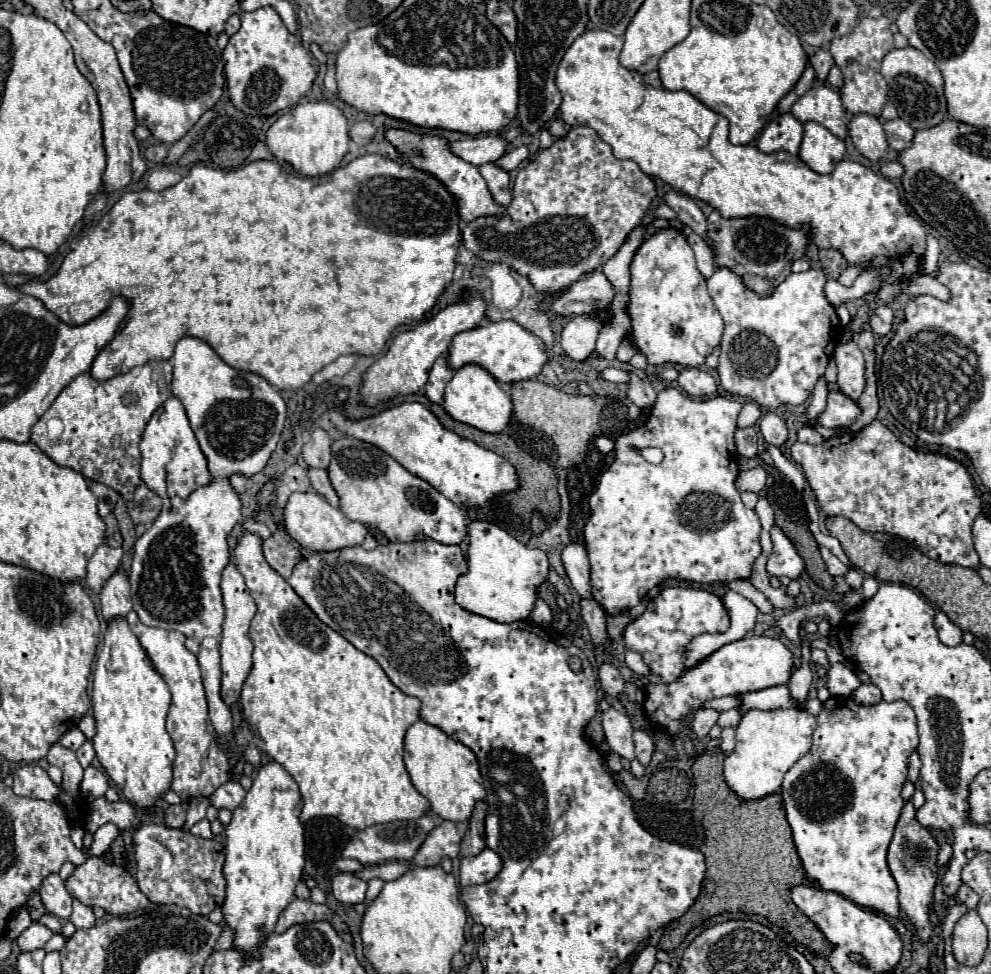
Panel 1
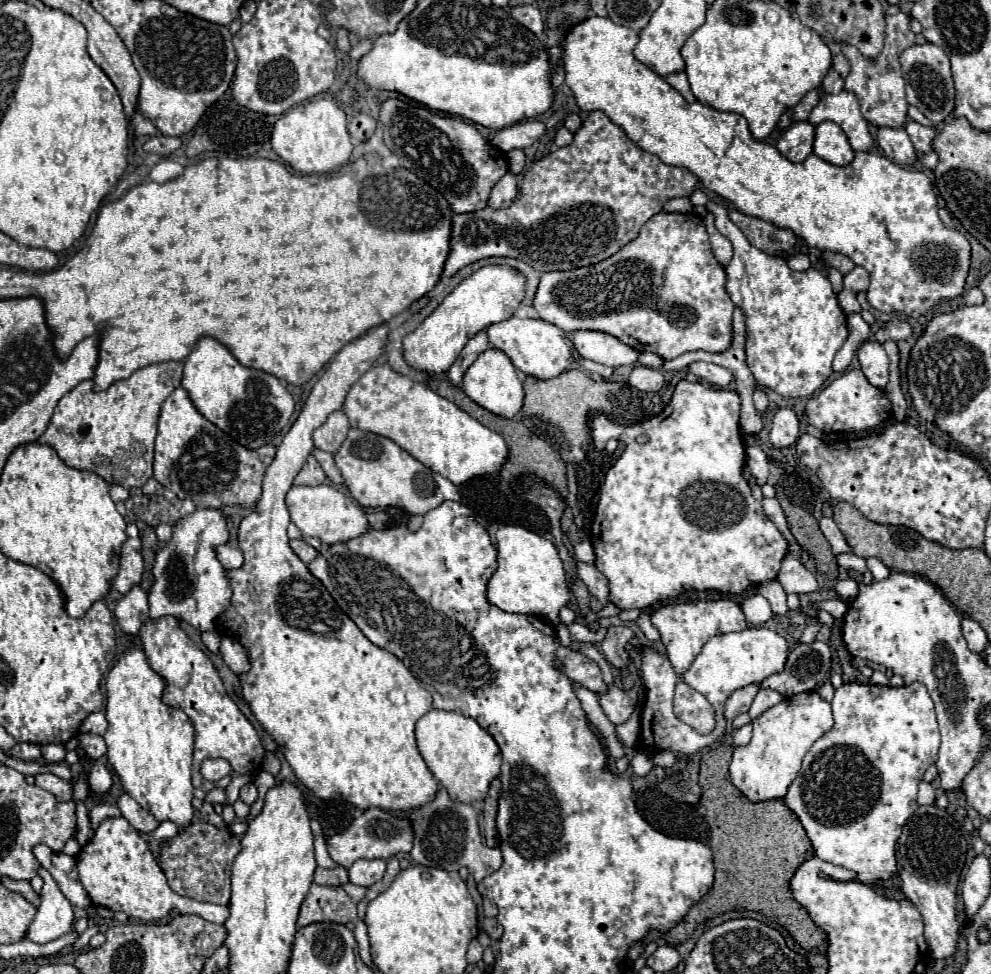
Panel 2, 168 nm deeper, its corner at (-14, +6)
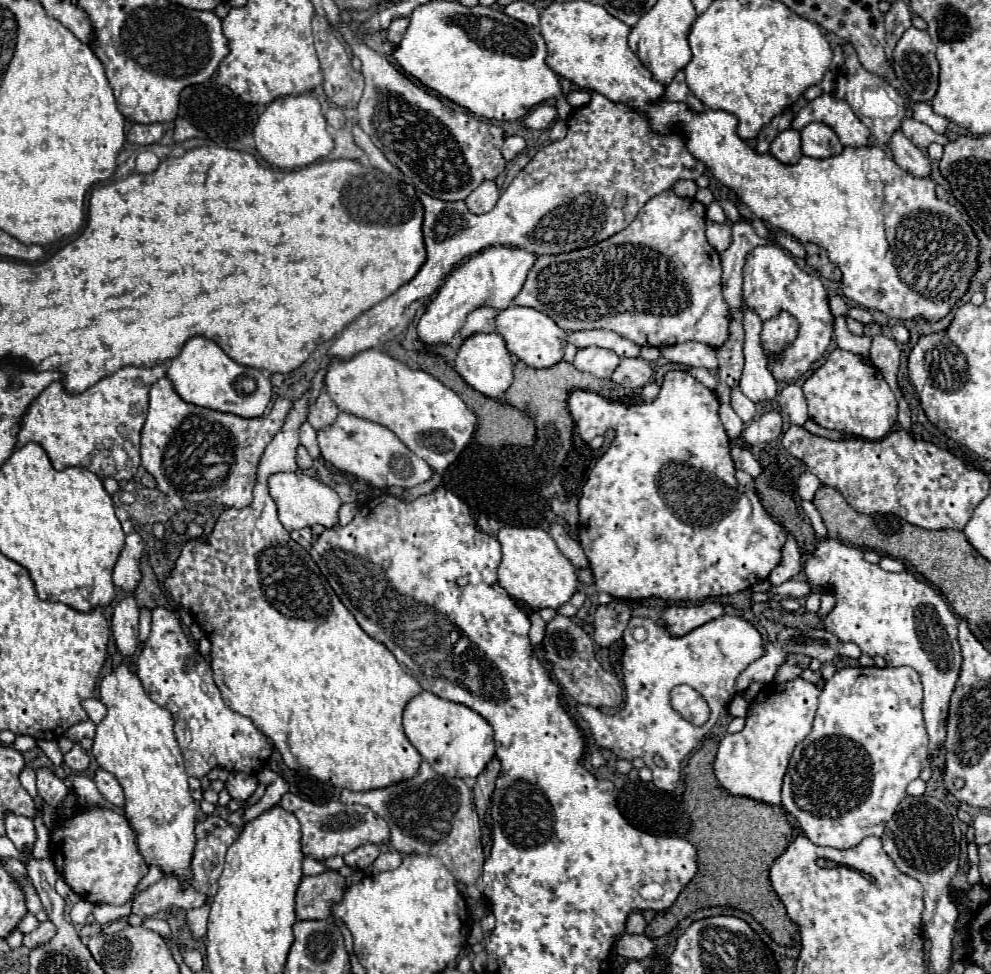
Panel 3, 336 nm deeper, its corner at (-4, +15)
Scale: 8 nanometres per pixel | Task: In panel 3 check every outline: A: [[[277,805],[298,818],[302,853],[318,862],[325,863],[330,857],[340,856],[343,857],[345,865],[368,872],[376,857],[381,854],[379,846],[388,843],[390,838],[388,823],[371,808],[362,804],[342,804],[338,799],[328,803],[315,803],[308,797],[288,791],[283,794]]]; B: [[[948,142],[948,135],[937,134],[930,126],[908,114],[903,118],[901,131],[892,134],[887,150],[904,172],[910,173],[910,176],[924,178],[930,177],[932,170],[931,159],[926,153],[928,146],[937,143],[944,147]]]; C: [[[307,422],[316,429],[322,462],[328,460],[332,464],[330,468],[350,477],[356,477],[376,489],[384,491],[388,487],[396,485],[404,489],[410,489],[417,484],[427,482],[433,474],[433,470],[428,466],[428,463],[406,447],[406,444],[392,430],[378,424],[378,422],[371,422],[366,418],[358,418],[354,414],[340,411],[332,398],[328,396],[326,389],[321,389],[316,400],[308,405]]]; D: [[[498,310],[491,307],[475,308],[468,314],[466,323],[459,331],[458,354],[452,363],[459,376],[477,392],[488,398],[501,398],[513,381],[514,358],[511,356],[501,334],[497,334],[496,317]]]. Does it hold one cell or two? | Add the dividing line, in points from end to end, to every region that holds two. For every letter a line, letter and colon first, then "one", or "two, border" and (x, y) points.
A: two, border (379, 845), (371, 842), (362, 843), (342, 856)
B: two, border (901, 130), (917, 147), (925, 152)
C: two, border (340, 411), (332, 423), (320, 427), (316, 431)
D: two, border (496, 333), (477, 332), (459, 342)

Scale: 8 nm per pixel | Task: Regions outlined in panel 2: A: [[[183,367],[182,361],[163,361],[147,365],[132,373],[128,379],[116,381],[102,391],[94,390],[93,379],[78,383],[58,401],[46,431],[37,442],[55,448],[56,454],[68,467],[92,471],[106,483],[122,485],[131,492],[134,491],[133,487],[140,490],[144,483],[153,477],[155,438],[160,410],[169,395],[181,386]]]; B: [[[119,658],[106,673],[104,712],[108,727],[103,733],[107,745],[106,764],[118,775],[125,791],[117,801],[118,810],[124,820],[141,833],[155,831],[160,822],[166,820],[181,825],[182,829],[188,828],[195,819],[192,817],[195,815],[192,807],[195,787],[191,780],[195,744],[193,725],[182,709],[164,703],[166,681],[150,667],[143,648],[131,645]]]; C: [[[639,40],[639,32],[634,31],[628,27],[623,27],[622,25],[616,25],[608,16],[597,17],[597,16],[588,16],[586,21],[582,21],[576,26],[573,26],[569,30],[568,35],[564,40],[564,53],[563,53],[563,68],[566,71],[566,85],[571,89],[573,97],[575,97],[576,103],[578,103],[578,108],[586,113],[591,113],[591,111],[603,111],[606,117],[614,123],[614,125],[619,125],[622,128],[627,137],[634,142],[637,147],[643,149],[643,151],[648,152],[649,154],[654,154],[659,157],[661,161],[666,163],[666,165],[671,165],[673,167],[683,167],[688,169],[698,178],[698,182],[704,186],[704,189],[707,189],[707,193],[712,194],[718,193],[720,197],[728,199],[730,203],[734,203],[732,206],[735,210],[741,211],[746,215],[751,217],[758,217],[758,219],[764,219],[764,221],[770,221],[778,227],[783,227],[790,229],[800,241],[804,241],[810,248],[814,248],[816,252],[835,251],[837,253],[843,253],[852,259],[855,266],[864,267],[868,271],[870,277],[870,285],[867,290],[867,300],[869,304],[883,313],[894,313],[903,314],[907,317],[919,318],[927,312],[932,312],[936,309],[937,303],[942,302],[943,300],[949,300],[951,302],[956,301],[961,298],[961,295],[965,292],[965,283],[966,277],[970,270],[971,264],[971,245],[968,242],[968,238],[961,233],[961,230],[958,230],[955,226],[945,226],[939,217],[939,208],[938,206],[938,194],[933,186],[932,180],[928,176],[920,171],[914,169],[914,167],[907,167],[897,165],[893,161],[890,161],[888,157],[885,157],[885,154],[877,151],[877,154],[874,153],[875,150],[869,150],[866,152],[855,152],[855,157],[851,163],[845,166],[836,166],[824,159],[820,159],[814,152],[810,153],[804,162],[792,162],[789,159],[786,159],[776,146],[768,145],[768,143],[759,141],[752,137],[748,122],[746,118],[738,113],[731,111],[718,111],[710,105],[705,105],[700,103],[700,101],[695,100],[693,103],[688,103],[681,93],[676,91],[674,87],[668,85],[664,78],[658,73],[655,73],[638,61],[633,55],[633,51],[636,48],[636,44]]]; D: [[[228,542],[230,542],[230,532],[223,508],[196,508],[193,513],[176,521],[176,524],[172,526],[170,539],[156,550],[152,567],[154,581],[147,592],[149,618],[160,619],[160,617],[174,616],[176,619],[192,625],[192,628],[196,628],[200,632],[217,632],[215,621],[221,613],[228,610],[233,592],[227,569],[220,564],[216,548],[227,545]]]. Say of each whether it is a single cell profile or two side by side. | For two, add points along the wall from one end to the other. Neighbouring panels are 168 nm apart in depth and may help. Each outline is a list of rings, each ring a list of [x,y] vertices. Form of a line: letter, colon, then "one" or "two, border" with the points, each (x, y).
A: one
B: two, border (125, 794), (129, 794), (157, 820), (161, 821)
C: one
D: one

